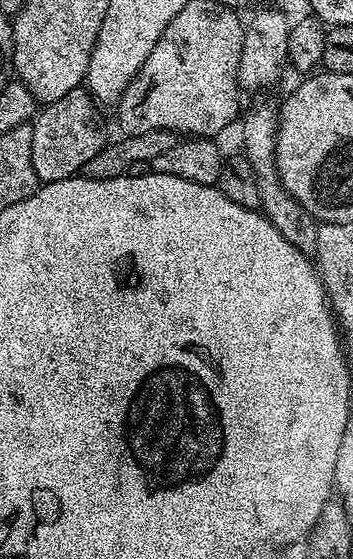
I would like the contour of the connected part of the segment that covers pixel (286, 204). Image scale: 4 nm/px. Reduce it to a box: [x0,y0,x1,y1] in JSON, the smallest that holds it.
[240,102,319,256]

